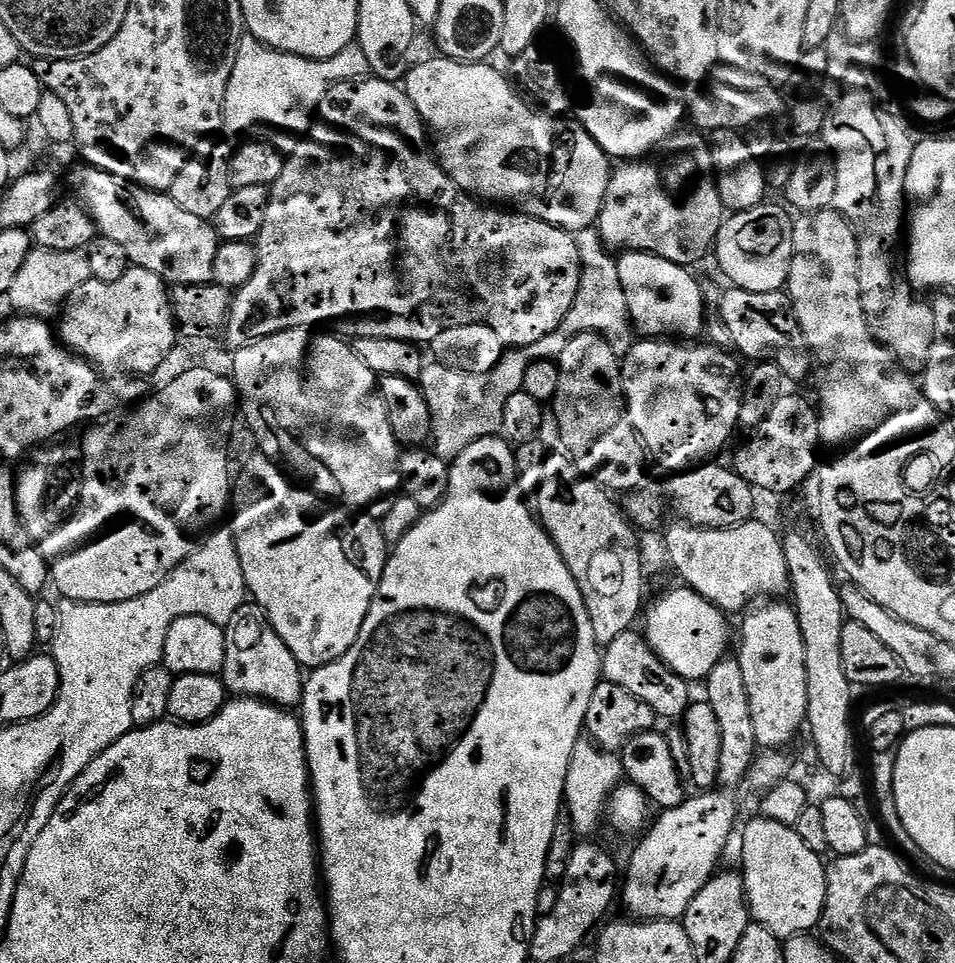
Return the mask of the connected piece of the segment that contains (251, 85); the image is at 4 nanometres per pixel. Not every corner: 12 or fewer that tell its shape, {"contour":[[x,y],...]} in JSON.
{"contour":[[240,42],[223,131],[307,134],[326,90],[365,79],[356,42],[311,60]]}

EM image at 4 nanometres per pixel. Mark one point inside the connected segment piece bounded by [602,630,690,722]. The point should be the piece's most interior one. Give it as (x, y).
(629, 661)

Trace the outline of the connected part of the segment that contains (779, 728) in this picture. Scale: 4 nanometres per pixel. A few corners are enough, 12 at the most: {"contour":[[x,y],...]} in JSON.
{"contour":[[761,603],[738,632],[754,738],[784,750],[808,719],[795,607]]}

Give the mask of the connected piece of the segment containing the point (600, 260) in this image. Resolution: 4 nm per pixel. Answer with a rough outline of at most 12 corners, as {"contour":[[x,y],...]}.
{"contour":[[599,227],[575,233],[582,265],[570,314],[486,374],[425,363],[433,437],[497,435],[526,370],[599,332],[617,358],[634,329]]}

